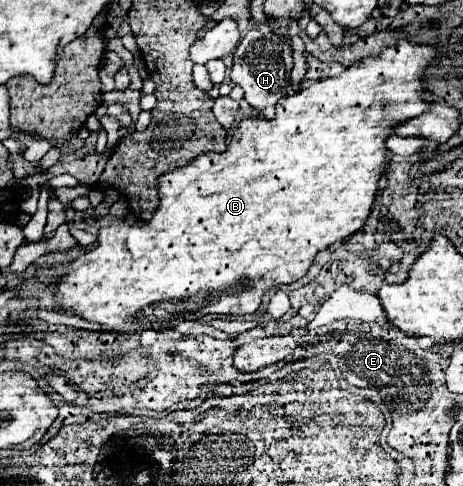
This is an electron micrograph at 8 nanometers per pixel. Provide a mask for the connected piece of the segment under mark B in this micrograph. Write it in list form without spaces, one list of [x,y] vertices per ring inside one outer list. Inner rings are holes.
[[[397,39],[395,45],[383,49],[379,55],[369,55],[369,57],[353,63],[339,77],[317,81],[317,83],[305,87],[303,91],[299,91],[297,95],[289,95],[289,97],[281,99],[273,121],[267,121],[261,117],[243,119],[239,129],[235,129],[225,153],[215,153],[215,155],[205,153],[205,155],[197,157],[195,161],[191,161],[187,167],[175,169],[175,171],[159,177],[159,197],[161,197],[159,203],[161,205],[149,223],[127,225],[127,221],[121,219],[119,223],[103,227],[97,237],[99,245],[95,249],[87,251],[85,255],[81,255],[79,259],[71,261],[69,273],[57,281],[55,301],[63,303],[65,309],[75,311],[79,317],[83,317],[91,323],[103,325],[107,329],[115,329],[117,333],[125,333],[125,335],[137,333],[143,329],[157,329],[157,331],[163,327],[173,329],[183,319],[197,321],[199,317],[205,317],[205,315],[251,315],[251,313],[255,313],[261,307],[261,299],[267,289],[273,289],[273,287],[279,287],[285,283],[295,283],[297,279],[301,279],[309,271],[309,267],[313,265],[319,251],[333,245],[335,241],[347,239],[349,235],[357,233],[365,225],[365,221],[371,213],[373,201],[381,189],[379,181],[385,171],[383,165],[389,163],[385,141],[387,141],[387,137],[393,135],[393,129],[397,125],[405,123],[405,119],[413,119],[413,117],[419,117],[429,111],[429,103],[431,103],[427,99],[429,89],[423,81],[425,81],[425,69],[435,67],[437,63],[439,63],[439,59],[437,59],[437,51],[433,45],[421,45],[421,43],[413,43],[409,39]]]

